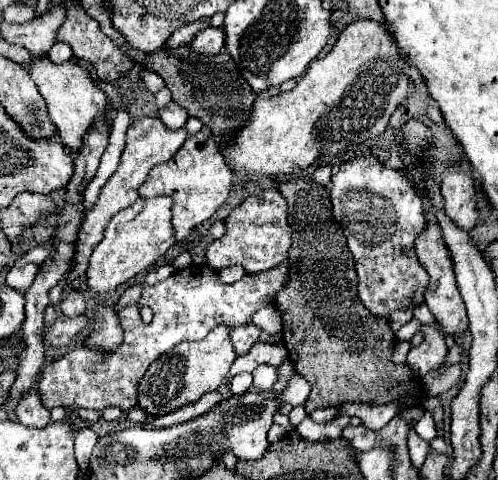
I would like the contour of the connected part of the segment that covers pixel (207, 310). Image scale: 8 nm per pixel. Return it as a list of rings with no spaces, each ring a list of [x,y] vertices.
[[[289,260],[267,272],[245,274],[239,282],[233,284],[219,282],[217,272],[207,264],[191,264],[183,270],[177,270],[167,280],[143,288],[139,302],[153,310],[153,320],[149,324],[141,320],[137,306],[127,306],[119,312],[123,342],[115,352],[77,348],[43,368],[39,380],[41,400],[47,408],[75,406],[105,410],[107,406],[117,406],[127,410],[137,404],[137,382],[153,360],[157,360],[167,350],[173,350],[175,344],[205,338],[207,332],[211,332],[215,326],[235,328],[251,324],[251,316],[257,310],[271,306],[277,292],[287,282]]]

